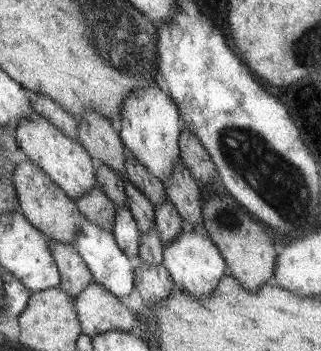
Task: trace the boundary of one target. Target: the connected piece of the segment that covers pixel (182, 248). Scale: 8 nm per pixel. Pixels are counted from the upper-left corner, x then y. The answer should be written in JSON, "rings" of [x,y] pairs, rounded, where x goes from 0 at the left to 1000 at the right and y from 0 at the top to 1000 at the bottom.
{"rings":[[[576,641],[573,652],[555,664],[555,675],[542,675],[511,704],[505,752],[530,778],[539,806],[548,806],[573,835],[604,846],[648,846],[704,775],[704,746],[692,721],[629,644],[598,652]]]}

